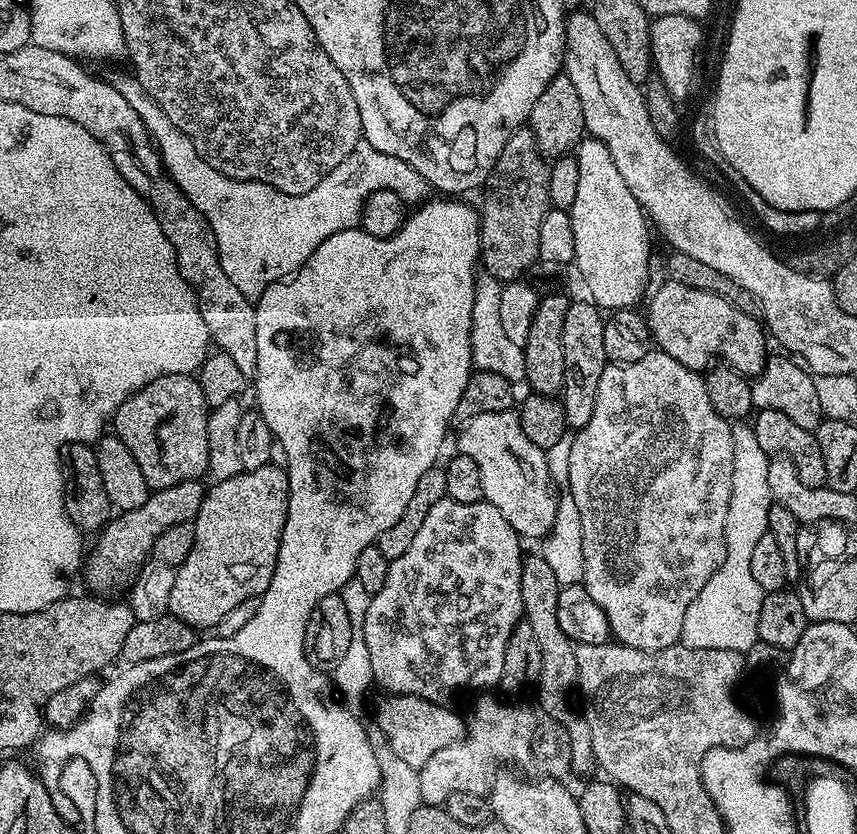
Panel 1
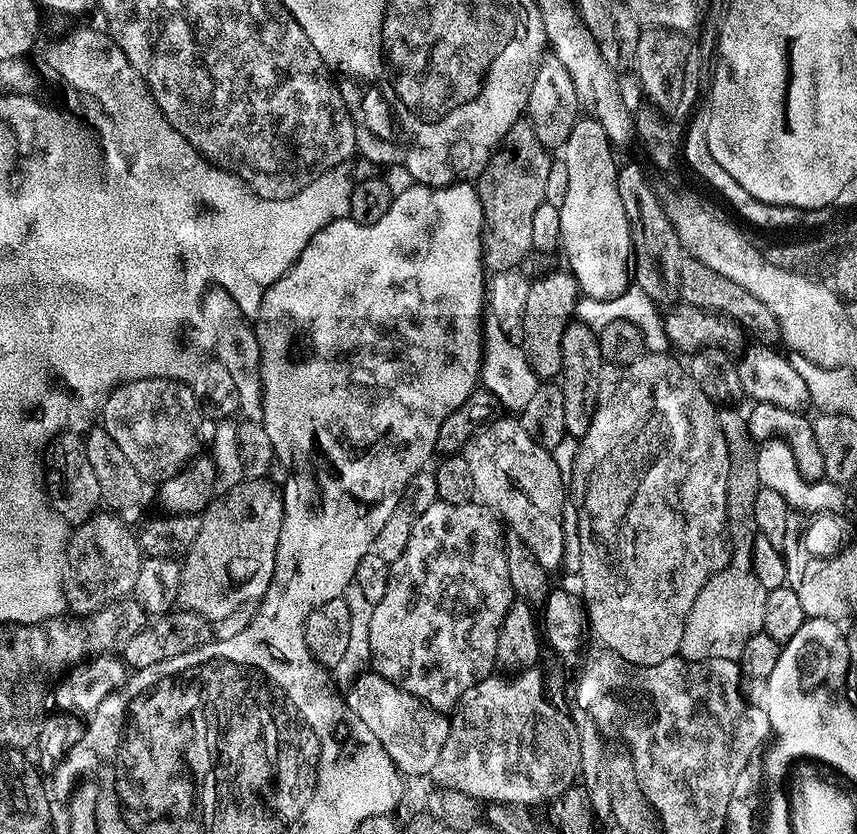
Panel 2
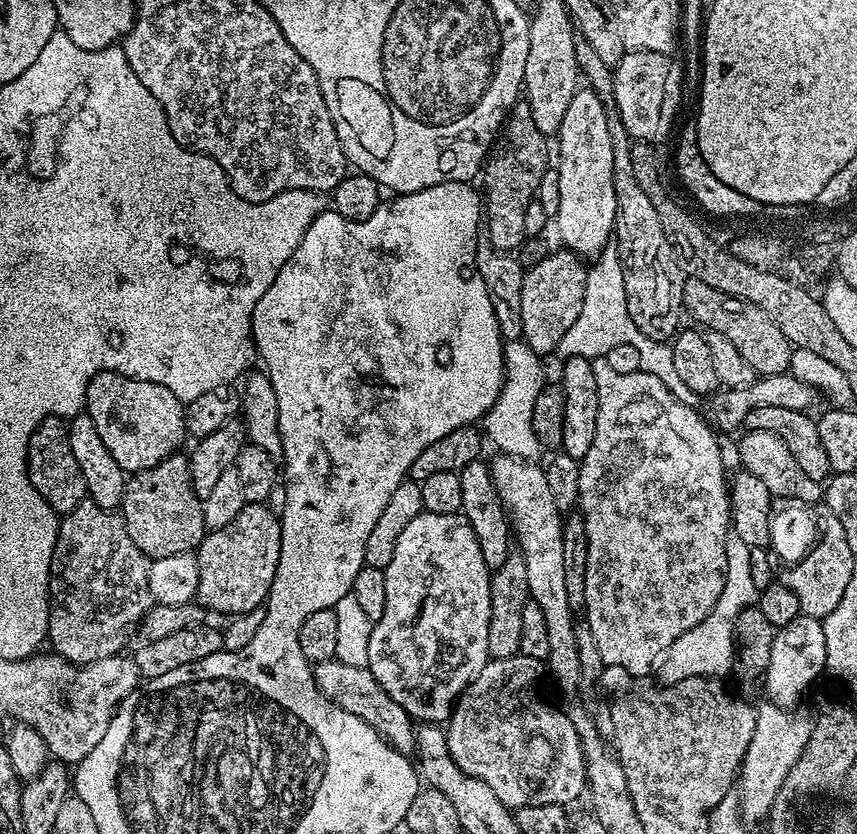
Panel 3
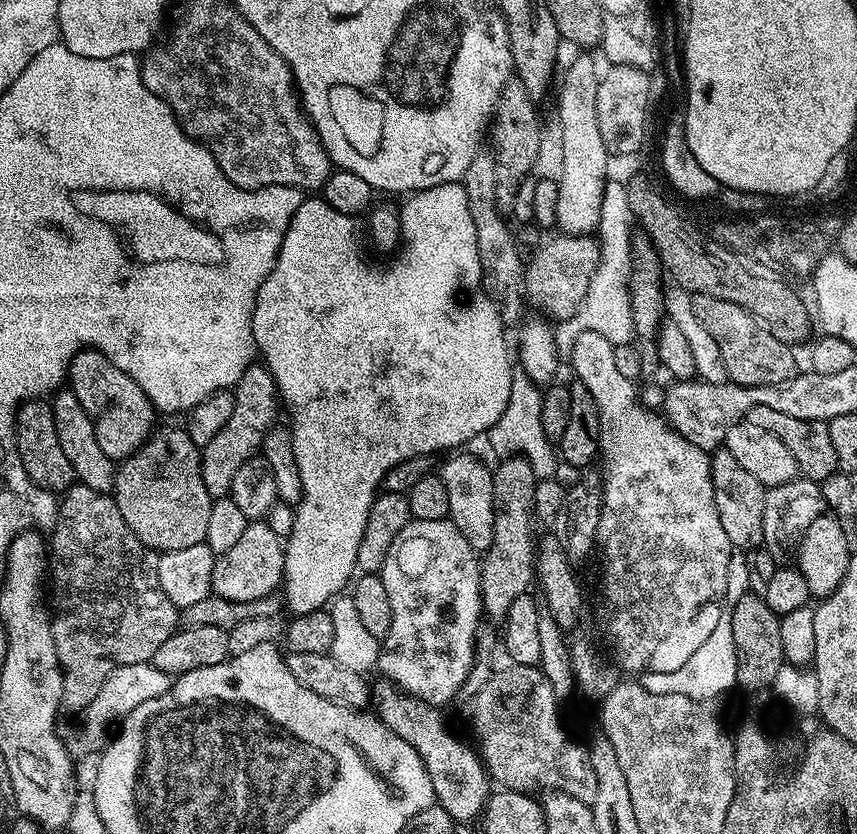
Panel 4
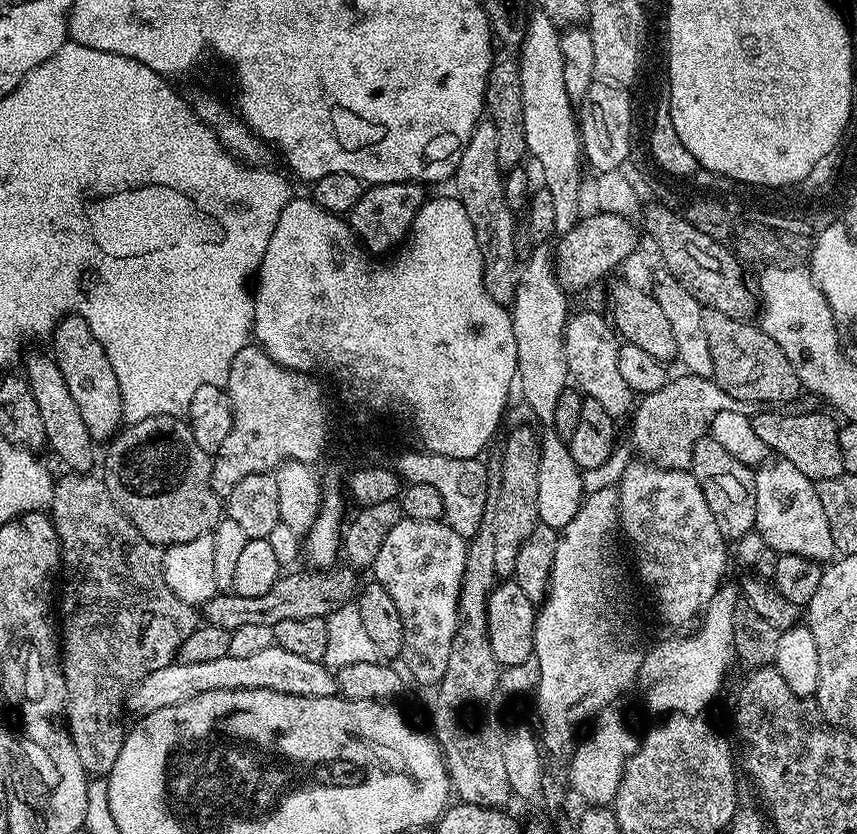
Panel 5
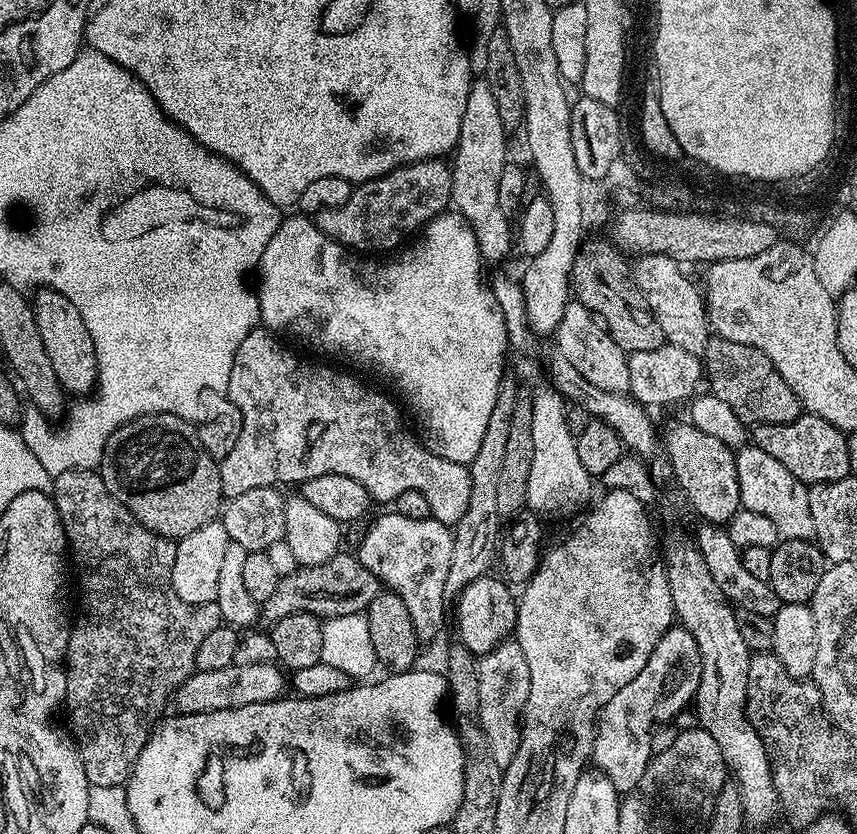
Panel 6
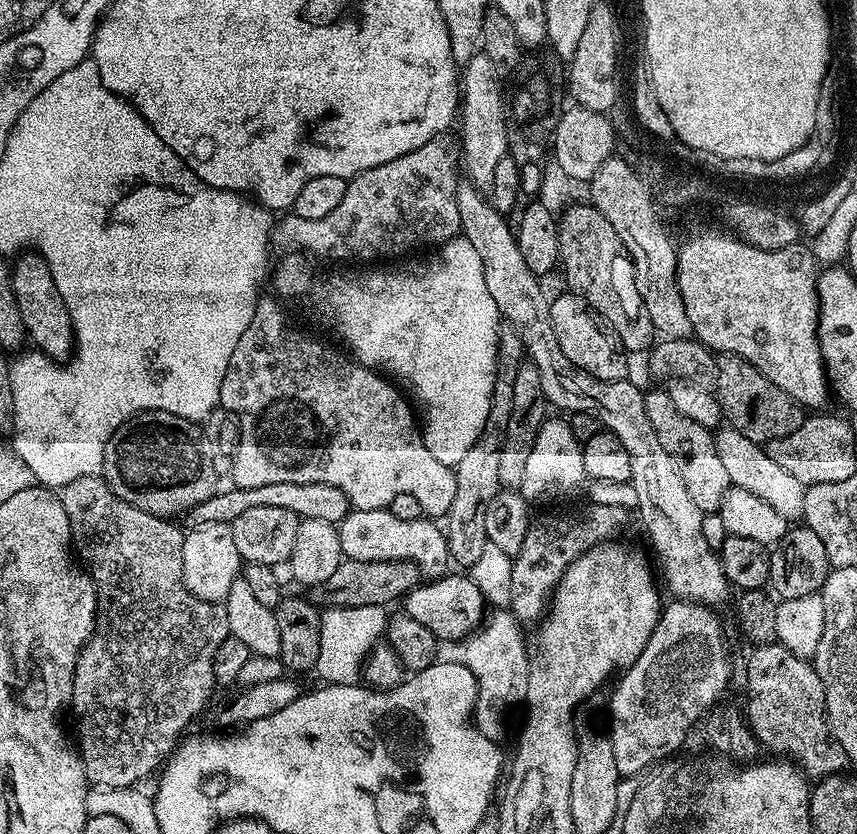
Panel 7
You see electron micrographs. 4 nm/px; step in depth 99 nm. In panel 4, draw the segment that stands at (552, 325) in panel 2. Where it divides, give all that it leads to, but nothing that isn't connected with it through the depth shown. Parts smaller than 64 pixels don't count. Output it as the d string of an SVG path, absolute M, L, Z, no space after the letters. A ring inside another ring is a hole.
M558 234L557 237L548 241L534 256L524 269L524 294L529 305L537 308L535 310L541 317L552 322L570 319L582 306L583 299L590 287L591 276L597 268L600 256L599 242L595 237L585 234L582 236L570 236Z

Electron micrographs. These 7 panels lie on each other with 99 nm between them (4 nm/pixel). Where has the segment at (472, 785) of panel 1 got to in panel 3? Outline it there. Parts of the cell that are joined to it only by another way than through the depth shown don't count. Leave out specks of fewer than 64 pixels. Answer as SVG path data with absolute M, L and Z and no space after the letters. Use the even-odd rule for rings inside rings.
M529 656L489 659L482 674L464 689L446 722L450 758L466 774L486 782L513 810L543 804L568 806L586 792L578 730L540 693L540 668L542 672L541 661Z

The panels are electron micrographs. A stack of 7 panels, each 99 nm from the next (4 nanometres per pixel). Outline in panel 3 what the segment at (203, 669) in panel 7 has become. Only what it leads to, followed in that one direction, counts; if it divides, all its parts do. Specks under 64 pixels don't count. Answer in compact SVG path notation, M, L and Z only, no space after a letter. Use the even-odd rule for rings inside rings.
M83 500L74 510L63 513L56 530L56 545L48 575L48 634L51 651L72 664L89 664L125 651L128 631L139 625L140 619L153 606L148 589L148 557L134 546L134 538L124 525L119 511L98 506L93 500Z

